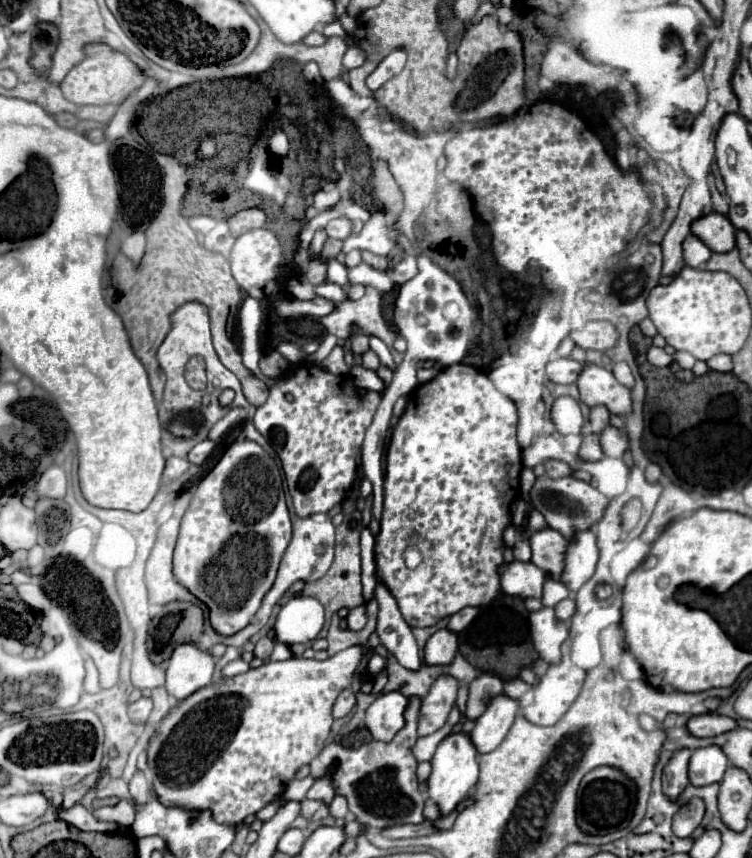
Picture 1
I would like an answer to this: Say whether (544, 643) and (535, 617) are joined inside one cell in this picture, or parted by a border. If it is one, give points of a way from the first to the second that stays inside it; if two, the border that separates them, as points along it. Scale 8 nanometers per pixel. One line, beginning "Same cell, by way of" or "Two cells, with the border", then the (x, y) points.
Same cell, by way of (543, 627)

